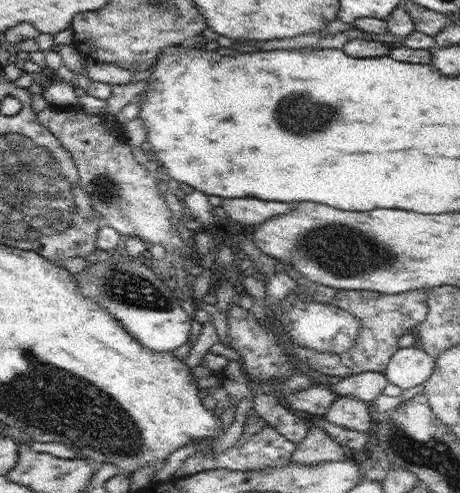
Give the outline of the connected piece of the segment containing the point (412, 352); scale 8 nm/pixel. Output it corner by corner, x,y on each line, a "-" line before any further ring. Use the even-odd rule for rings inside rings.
416,347
399,348
389,360
385,375
390,383
399,386
402,391
424,384
435,369
436,358
424,349

